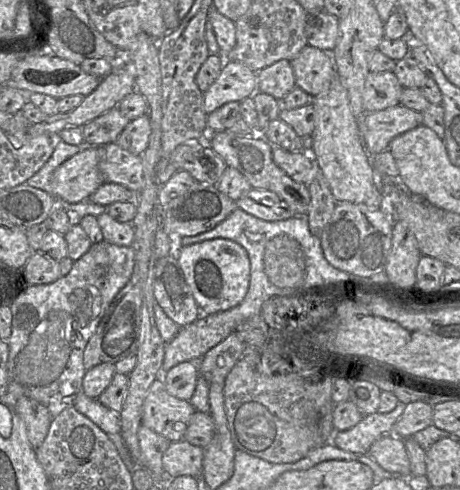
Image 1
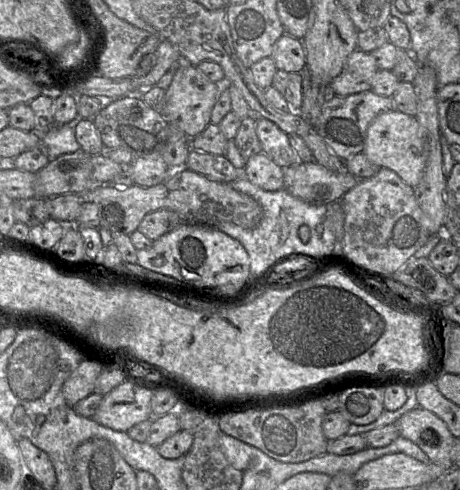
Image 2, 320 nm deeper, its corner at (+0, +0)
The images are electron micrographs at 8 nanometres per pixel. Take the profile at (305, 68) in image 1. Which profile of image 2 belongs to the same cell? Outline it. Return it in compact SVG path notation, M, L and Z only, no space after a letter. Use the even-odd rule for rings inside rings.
M286 33L281 35L273 45L271 58L277 70L300 73L306 69L303 41Z

